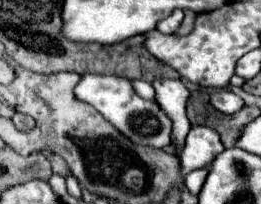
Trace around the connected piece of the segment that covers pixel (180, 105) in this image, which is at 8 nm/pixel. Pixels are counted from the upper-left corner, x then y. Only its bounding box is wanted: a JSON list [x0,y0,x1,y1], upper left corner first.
[153,78,191,148]

